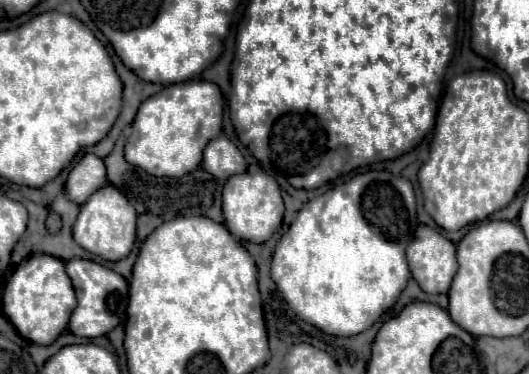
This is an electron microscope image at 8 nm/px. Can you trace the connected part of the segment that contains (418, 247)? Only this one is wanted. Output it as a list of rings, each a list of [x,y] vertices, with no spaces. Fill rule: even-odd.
[[[420,225],[406,249],[410,273],[426,293],[446,293],[456,275],[456,247],[436,229]]]

